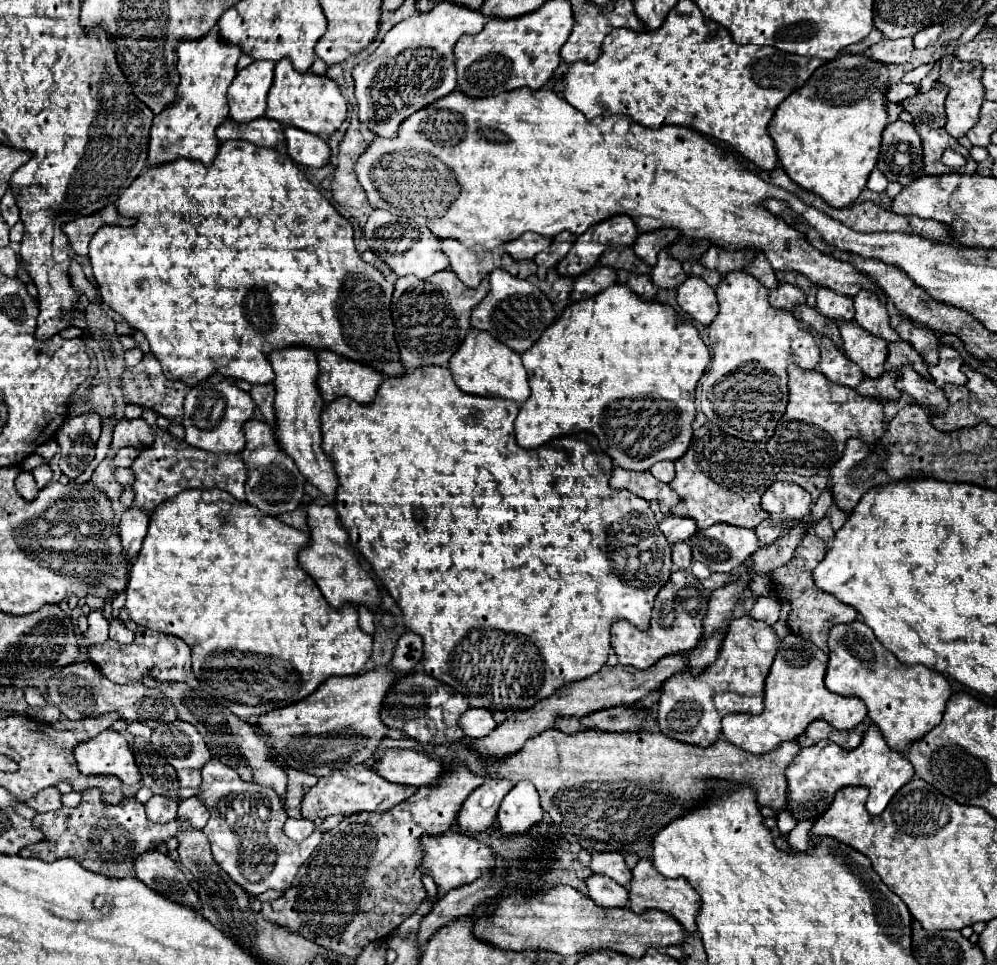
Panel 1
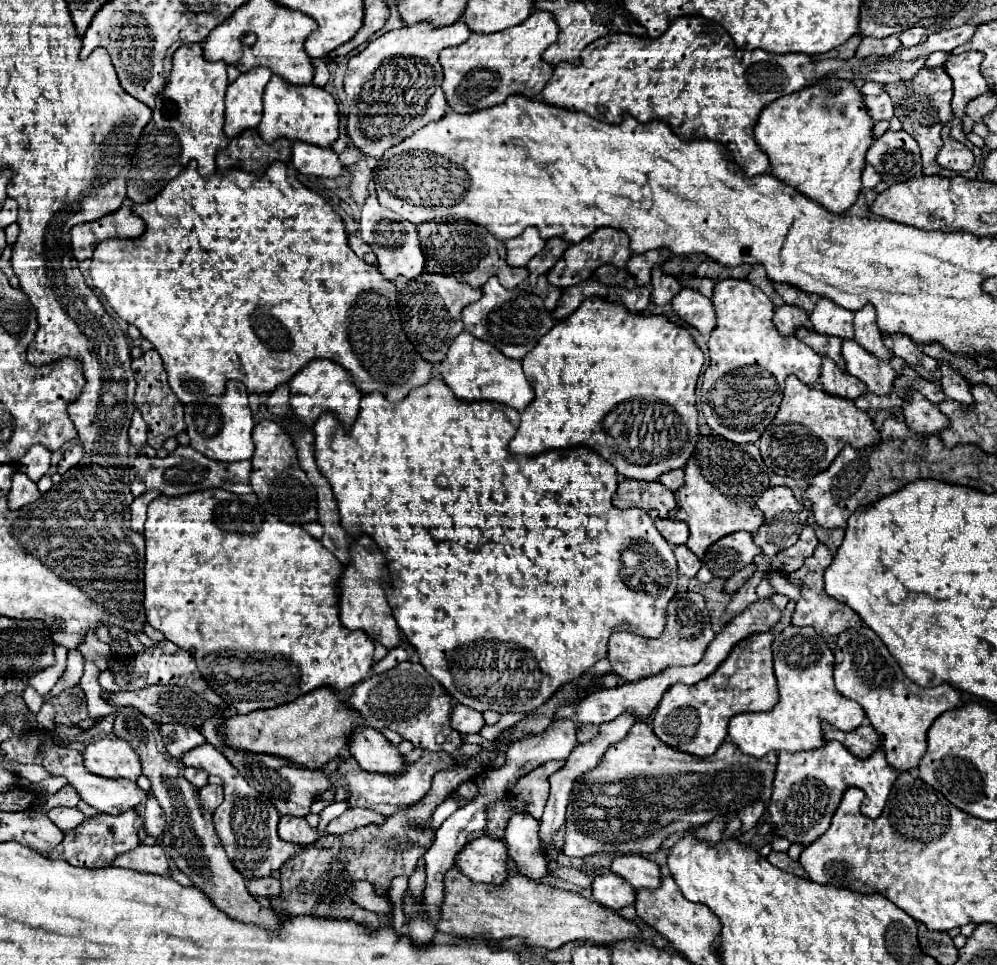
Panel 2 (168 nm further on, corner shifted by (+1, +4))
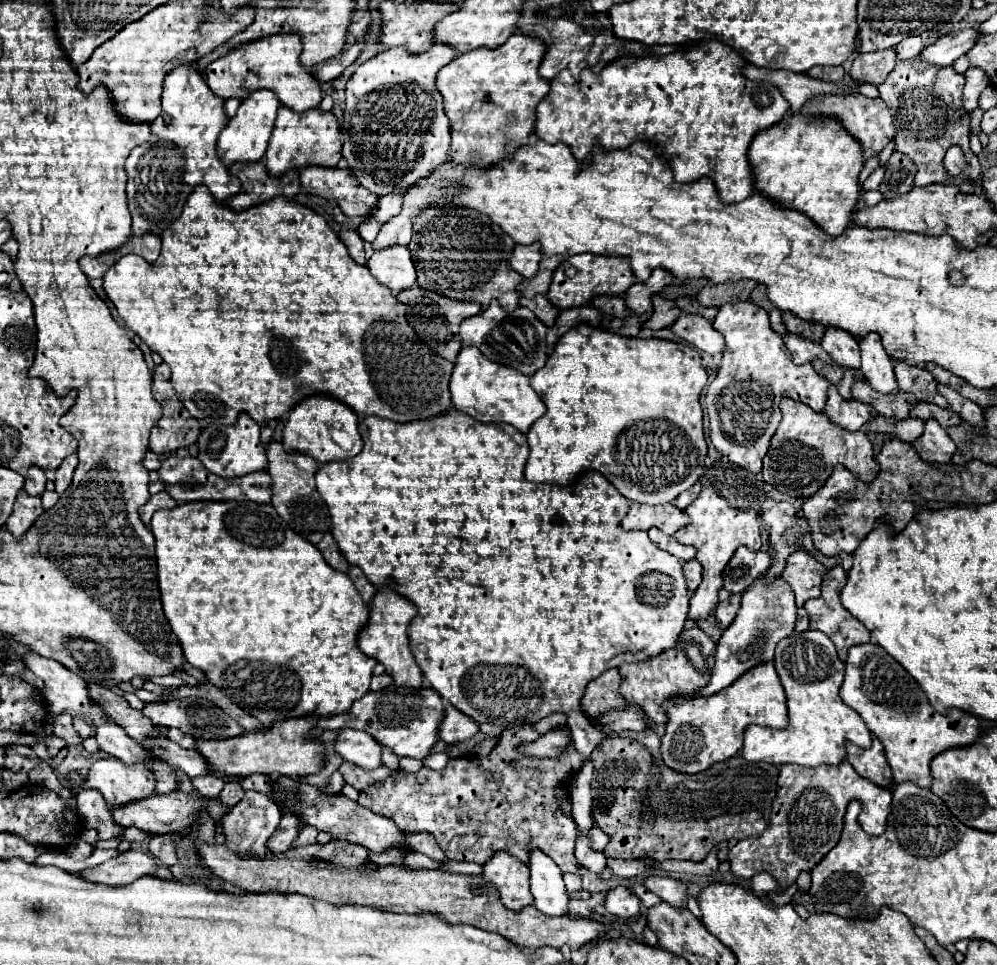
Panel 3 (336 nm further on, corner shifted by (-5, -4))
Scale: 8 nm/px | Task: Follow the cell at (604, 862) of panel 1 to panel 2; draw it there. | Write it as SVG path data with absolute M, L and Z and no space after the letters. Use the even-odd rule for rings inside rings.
M642 855L616 857L610 871L624 877L634 889L654 889L662 879L660 867Z

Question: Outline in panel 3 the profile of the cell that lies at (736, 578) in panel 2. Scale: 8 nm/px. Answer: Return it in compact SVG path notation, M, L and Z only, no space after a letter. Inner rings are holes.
M736 593L736 595L730 595L726 601L718 603L718 607L716 607L716 621L718 621L720 629L728 627L734 621L734 617L736 617L736 613L740 609L740 599L742 599L742 593L740 595Z

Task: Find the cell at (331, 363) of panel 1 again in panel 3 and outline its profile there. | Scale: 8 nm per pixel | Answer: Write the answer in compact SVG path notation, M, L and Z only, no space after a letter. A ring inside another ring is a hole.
M314 393L296 403L294 409L290 409L288 419L284 423L282 445L286 445L290 453L298 451L320 463L354 457L362 451L362 439L358 433L358 415L354 409L346 407L346 403L326 393Z

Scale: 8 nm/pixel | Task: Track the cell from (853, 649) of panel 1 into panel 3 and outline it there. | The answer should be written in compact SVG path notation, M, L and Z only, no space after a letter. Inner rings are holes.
M876 643L852 645L848 649L840 697L882 741L896 785L912 781L922 788L930 788L933 781L930 759L944 749L974 743L980 733L976 717L962 709L950 709L950 713L934 711L914 677Z

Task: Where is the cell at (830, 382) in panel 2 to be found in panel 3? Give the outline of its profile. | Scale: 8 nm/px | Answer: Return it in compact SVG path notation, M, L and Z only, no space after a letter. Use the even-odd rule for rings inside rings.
M836 385L828 387L828 399L826 399L826 407L824 407L826 415L830 417L830 421L836 421L838 425L842 425L844 429L850 431L858 431L864 427L864 423L874 417L874 407L856 399L844 399Z

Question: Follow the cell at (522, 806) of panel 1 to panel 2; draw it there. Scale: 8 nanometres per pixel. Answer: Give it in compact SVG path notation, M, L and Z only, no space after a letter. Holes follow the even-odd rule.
M530 813L510 817L504 843L508 845L512 861L516 861L518 873L536 883L542 883L542 879L550 869L540 849L538 821Z

